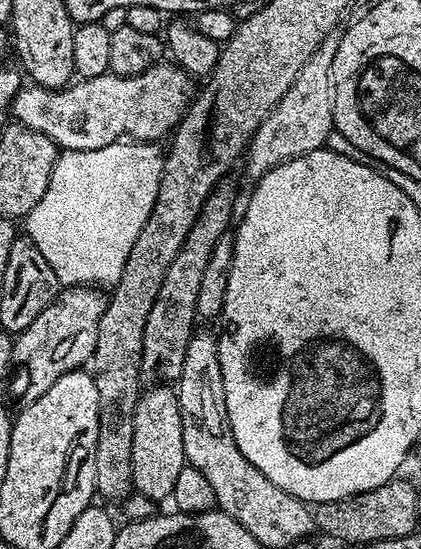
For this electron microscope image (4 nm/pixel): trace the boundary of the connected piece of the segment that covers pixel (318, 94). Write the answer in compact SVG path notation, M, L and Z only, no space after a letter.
M328 36L310 54L306 66L298 70L298 78L294 78L294 86L282 94L282 102L274 106L274 110L258 126L252 139L246 145L246 155L242 160L244 172L252 182L261 180L270 170L274 170L287 160L298 158L302 154L310 154L314 150L325 147L328 136L333 132L334 110L332 109L332 67L334 54L338 50L340 36Z

